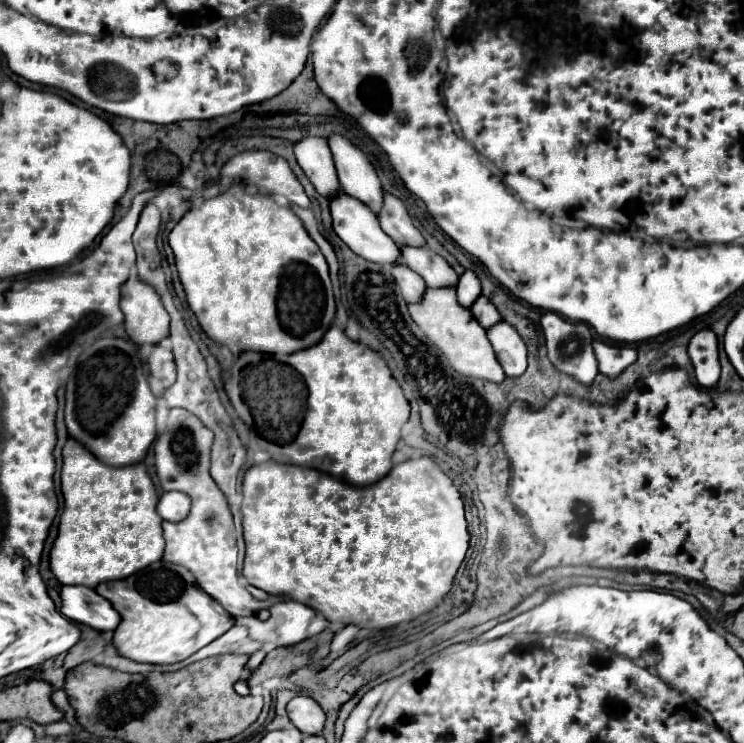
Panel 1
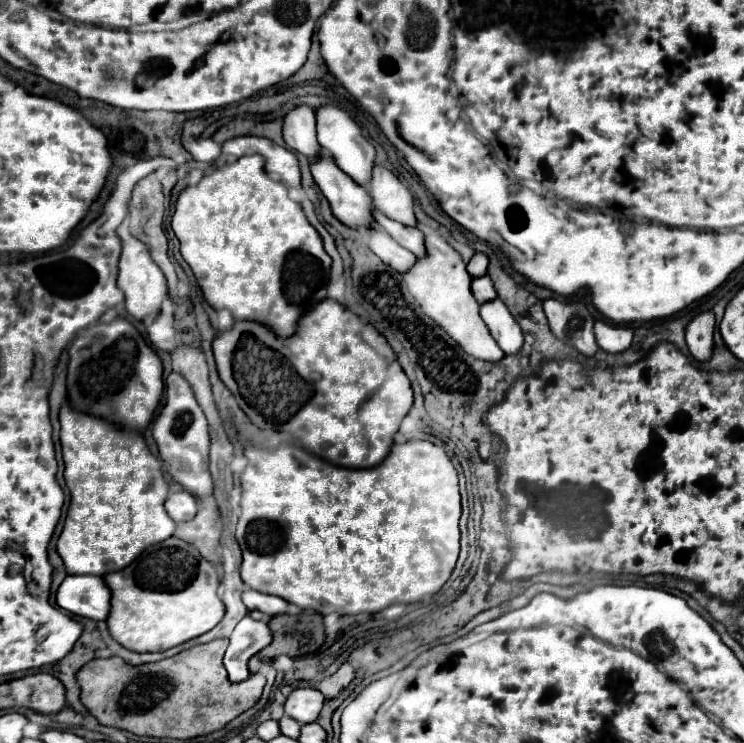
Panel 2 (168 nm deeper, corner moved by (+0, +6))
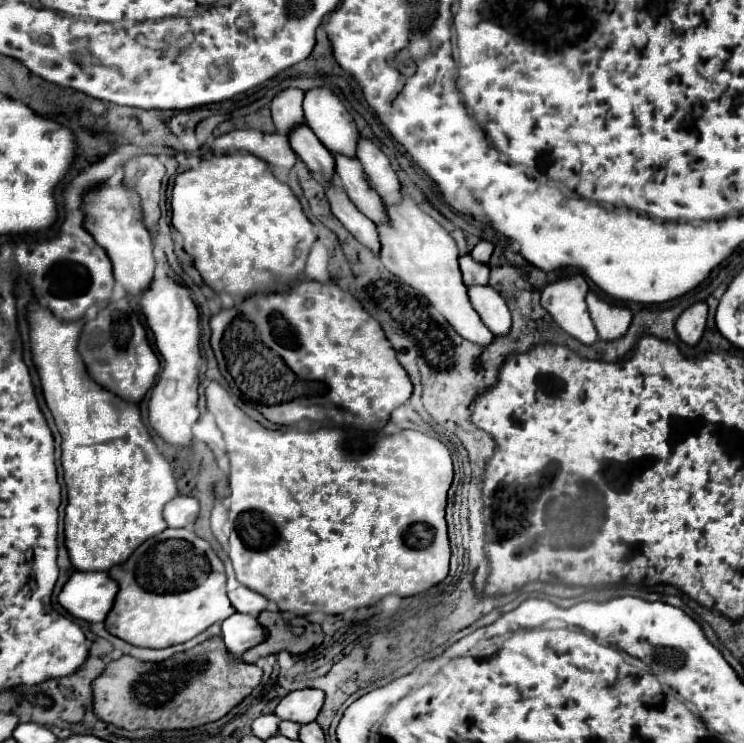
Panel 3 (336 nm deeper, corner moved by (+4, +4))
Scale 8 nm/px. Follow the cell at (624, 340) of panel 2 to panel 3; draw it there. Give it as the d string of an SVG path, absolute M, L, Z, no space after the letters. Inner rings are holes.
M587 294L587 306L601 340L617 340L631 324L631 310L623 304L603 300L599 294Z

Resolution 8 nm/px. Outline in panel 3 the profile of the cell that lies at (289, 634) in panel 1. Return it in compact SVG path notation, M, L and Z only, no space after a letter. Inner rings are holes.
M239 586L235 590L229 592L229 600L233 604L233 608L237 612L247 612L251 616L259 616L259 612L263 612L269 604L269 600L245 586Z

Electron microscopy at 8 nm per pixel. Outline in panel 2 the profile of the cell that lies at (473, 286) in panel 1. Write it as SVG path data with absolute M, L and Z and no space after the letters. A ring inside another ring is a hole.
M475 254L475 256L471 258L471 262L467 264L469 276L471 276L471 278L485 276L485 274L487 274L487 264L489 264L489 260L487 260L485 254Z

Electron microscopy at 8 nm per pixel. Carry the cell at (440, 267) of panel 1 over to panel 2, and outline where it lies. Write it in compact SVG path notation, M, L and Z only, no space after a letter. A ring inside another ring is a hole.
M373 210L373 218L375 218L379 228L383 228L395 242L399 242L403 248L413 252L417 258L427 256L425 236L419 228L407 228L407 226L395 222L395 220L387 220L387 216L383 216L381 212L375 212L375 210Z

